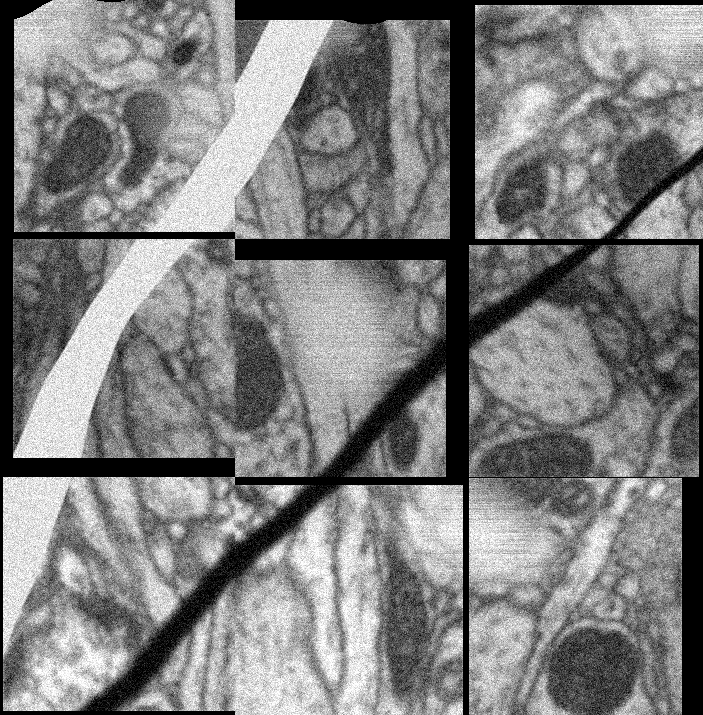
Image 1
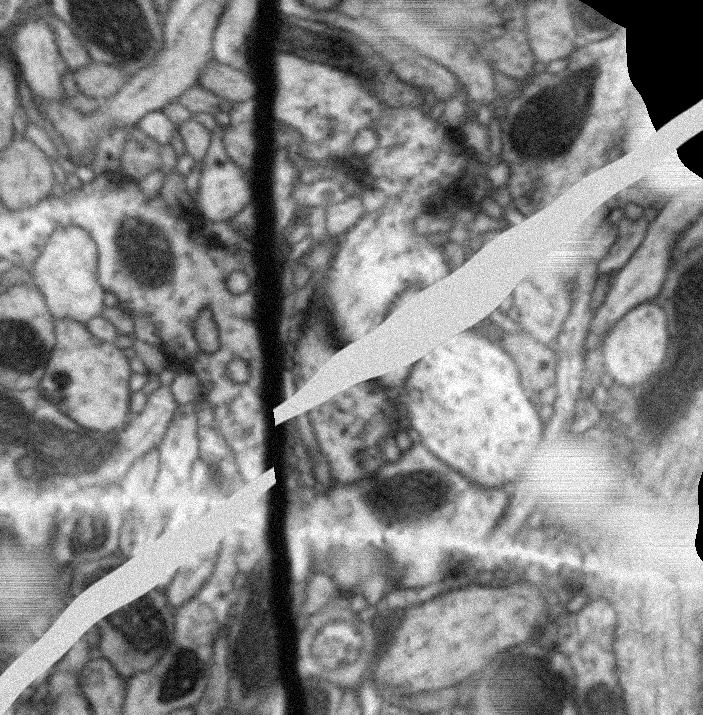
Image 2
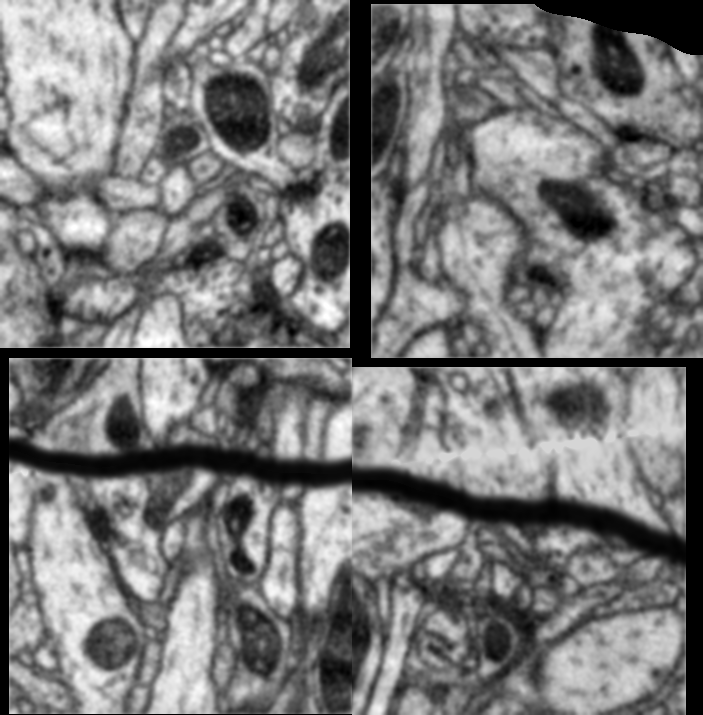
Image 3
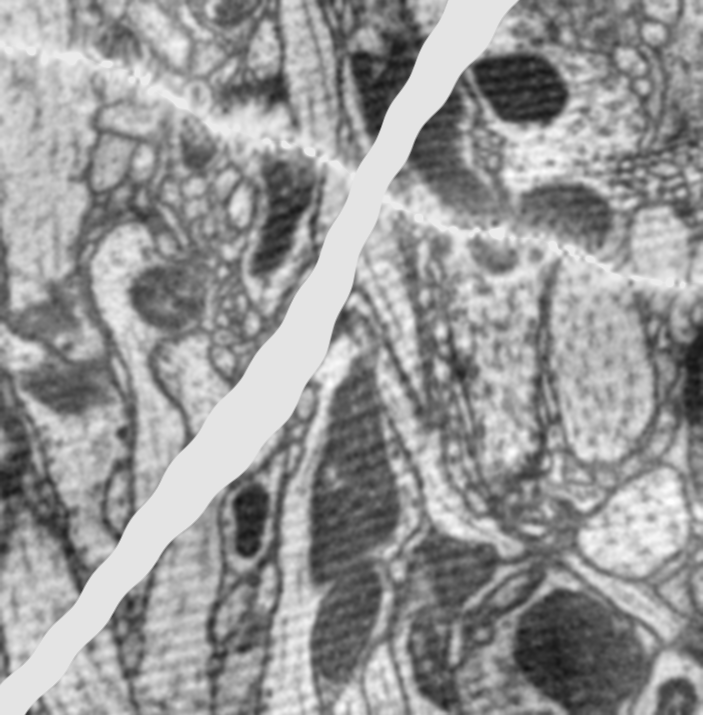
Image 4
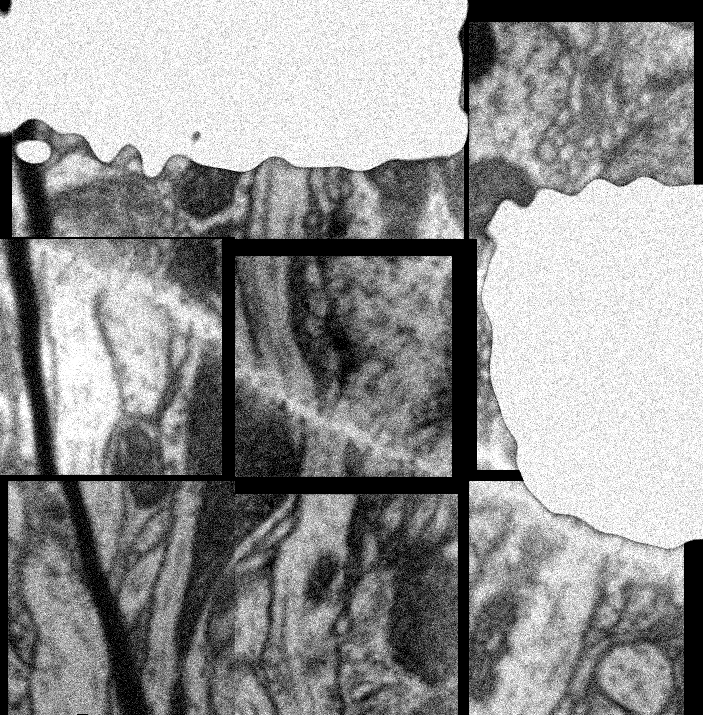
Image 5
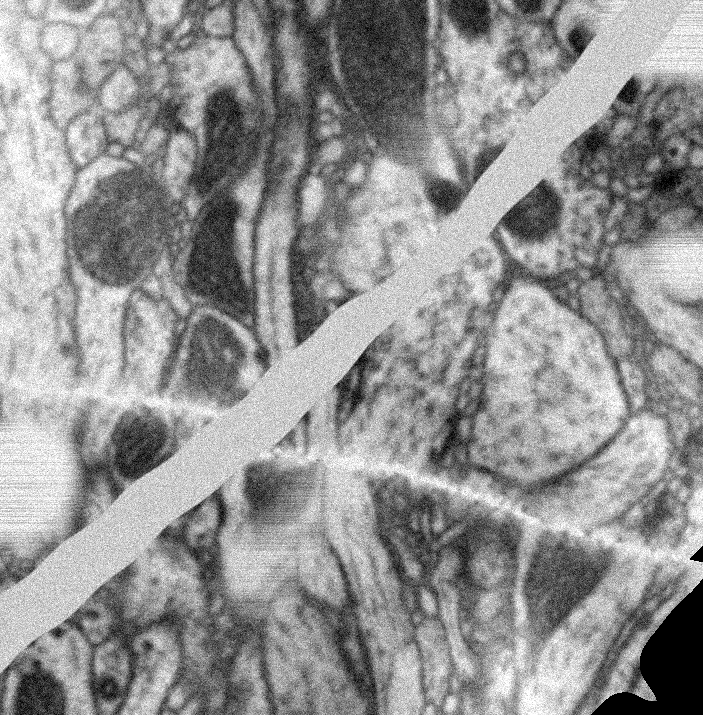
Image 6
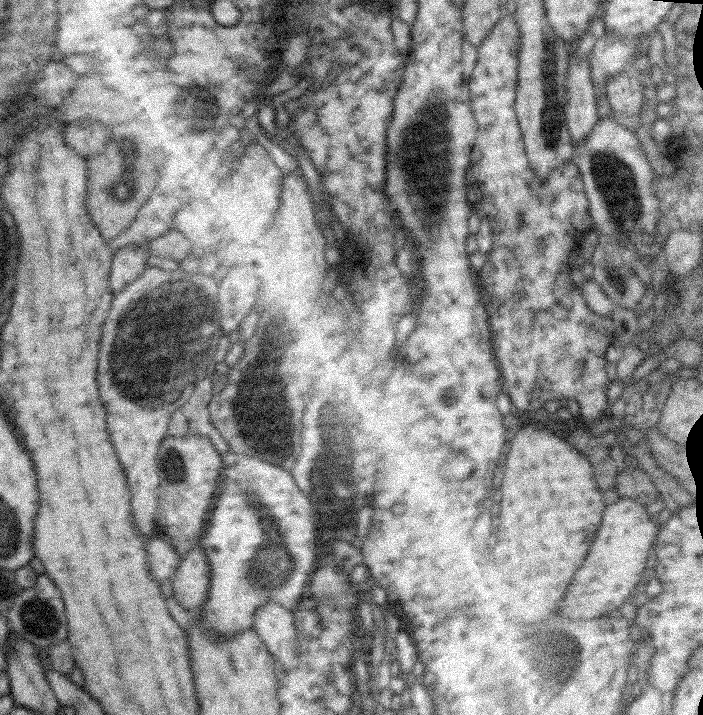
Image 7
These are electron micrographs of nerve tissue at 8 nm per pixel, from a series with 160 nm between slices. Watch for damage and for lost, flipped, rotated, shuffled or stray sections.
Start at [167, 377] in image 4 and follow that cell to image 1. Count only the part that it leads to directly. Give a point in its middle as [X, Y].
[169, 430]

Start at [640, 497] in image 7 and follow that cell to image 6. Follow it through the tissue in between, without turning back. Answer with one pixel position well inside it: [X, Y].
[687, 379]

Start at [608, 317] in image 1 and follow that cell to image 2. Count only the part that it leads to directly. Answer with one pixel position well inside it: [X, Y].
[537, 365]

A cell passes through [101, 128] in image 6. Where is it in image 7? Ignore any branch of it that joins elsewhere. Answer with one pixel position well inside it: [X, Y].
[127, 266]

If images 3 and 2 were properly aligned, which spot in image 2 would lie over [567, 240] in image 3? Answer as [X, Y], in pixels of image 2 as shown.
[387, 150]

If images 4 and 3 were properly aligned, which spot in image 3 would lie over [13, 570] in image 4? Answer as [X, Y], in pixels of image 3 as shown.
[67, 590]

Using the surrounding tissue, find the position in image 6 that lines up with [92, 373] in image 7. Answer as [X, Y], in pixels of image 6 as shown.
[58, 252]

